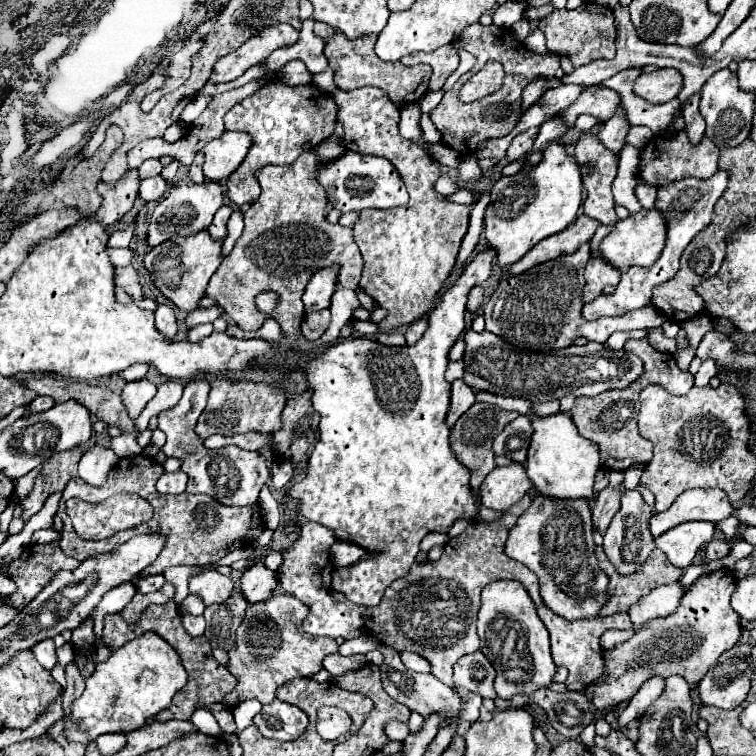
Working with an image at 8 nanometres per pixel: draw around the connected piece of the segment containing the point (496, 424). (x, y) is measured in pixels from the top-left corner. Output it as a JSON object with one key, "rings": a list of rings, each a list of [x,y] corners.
{"rings":[[[475,403],[467,413],[463,413],[455,427],[451,429],[451,449],[455,451],[457,459],[471,471],[471,487],[477,491],[479,485],[483,483],[483,479],[497,467],[495,465],[495,455],[491,451],[493,439],[503,431],[503,427],[507,423],[511,423],[517,417],[517,413],[509,413],[503,409],[497,409],[497,405],[489,405],[489,403]]]}

